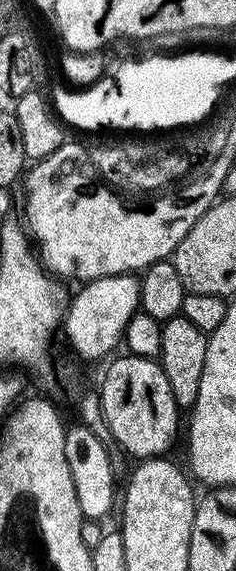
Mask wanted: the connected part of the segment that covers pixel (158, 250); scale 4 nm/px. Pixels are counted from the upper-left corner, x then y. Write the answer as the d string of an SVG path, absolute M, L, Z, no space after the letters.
M68 140L57 151L53 151L53 155L43 158L42 161L34 162L25 173L27 194L23 197L23 217L21 216L21 221L33 242L34 248L37 250L37 256L43 268L56 278L76 277L77 282L86 283L101 279L103 276L138 274L140 271L149 268L153 263L168 260L174 254L177 243L181 243L181 239L185 239L185 235L189 235L193 223L197 223L197 219L201 219L199 209L203 209L203 201L191 201L191 197L195 197L195 189L191 189L191 193L175 193L175 197L167 197L167 201L160 200L159 205L151 205L151 209L147 209L147 213L127 213L127 209L123 209L123 205L119 205L119 201L115 201L115 197L111 197L111 193L103 193L103 189L95 189L95 185L91 185L91 169L87 169L87 165L83 165L83 153L79 153L79 144L78 140Z

